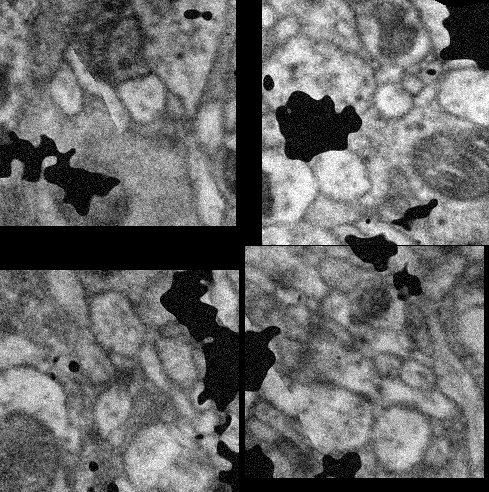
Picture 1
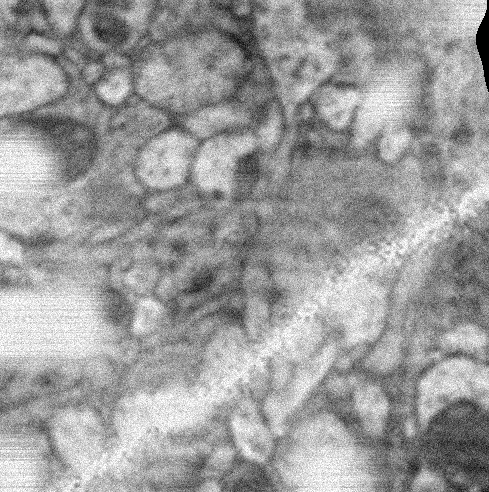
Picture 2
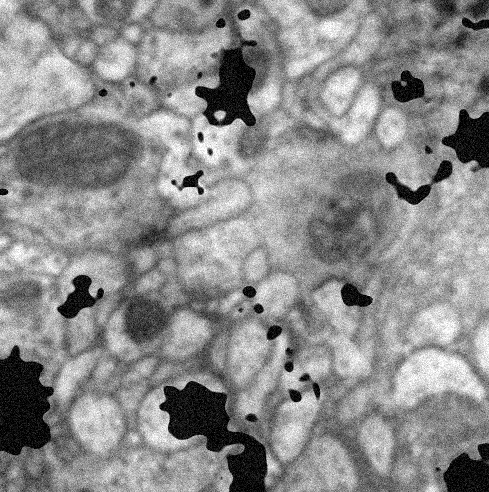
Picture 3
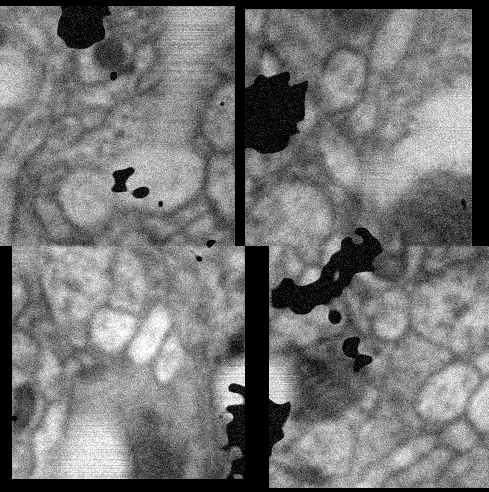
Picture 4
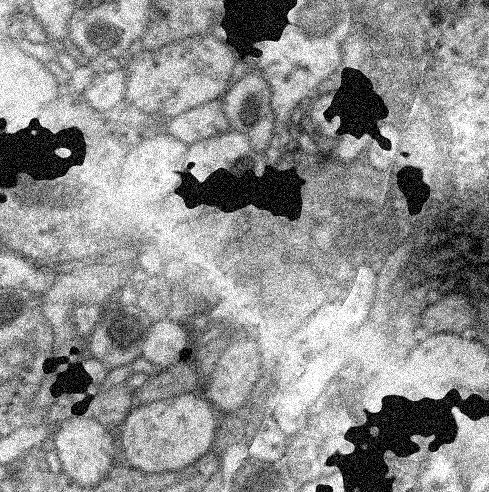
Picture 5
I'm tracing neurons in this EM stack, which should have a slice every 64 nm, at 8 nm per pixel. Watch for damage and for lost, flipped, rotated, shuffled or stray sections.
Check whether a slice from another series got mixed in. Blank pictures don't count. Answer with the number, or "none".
none

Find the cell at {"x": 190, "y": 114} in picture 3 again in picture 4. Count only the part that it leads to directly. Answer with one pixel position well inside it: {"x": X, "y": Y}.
{"x": 16, "y": 347}

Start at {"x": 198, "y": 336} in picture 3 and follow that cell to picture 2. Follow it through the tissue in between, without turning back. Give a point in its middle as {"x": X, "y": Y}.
{"x": 150, "y": 313}

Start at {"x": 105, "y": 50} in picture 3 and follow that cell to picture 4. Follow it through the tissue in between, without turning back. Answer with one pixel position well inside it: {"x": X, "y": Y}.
{"x": 389, "y": 325}

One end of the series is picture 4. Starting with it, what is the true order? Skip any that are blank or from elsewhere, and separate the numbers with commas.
4, 1, 2, 5, 3

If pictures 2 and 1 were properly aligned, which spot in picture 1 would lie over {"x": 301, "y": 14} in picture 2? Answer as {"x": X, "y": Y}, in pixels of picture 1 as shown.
{"x": 178, "y": 6}

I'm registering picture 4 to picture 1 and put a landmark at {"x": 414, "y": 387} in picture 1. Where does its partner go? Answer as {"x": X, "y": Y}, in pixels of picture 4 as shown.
{"x": 68, "y": 141}

